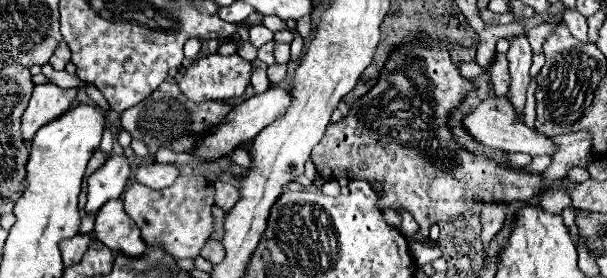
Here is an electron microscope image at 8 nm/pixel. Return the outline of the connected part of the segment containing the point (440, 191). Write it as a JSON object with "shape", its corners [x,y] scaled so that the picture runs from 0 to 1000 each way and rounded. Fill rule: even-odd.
{"shape":[[[675,158],[656,173],[643,194],[639,230],[633,237],[623,302],[593,353],[570,424],[554,446],[544,446],[534,475],[534,496],[514,540],[514,583],[524,626],[534,647],[547,640],[577,640],[577,647],[606,647],[629,655],[633,698],[626,698],[626,741],[666,741],[679,763],[692,827],[685,835],[685,871],[702,871],[708,813],[728,791],[755,791],[761,763],[781,741],[781,719],[797,727],[830,727],[840,734],[847,719],[873,719],[893,698],[890,626],[867,626],[850,604],[820,597],[807,576],[784,568],[764,532],[758,532],[735,439],[738,410],[764,360],[764,345],[778,324],[778,295],[755,273],[755,245],[745,237],[741,194],[728,158]]]}

